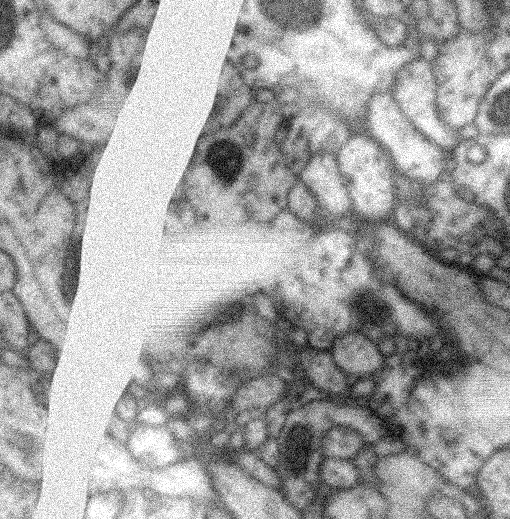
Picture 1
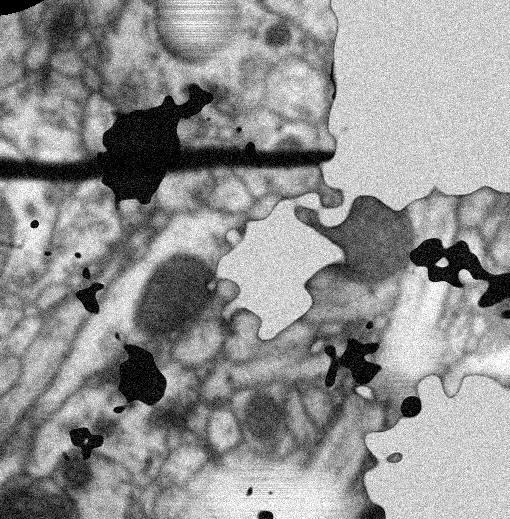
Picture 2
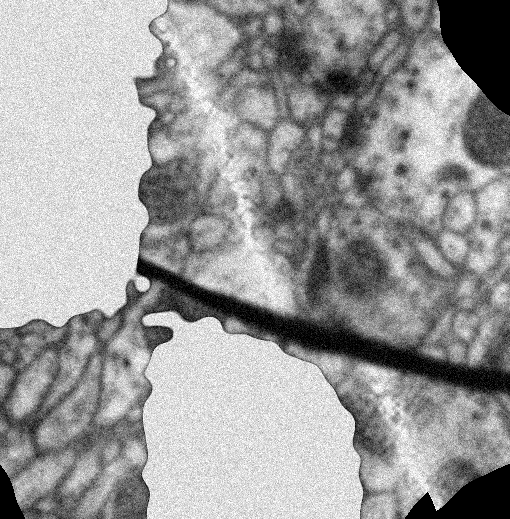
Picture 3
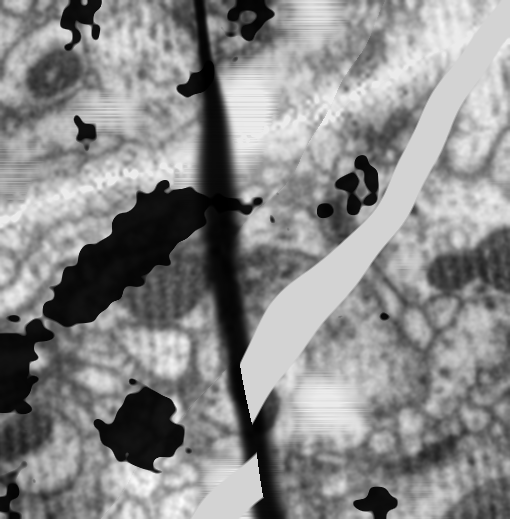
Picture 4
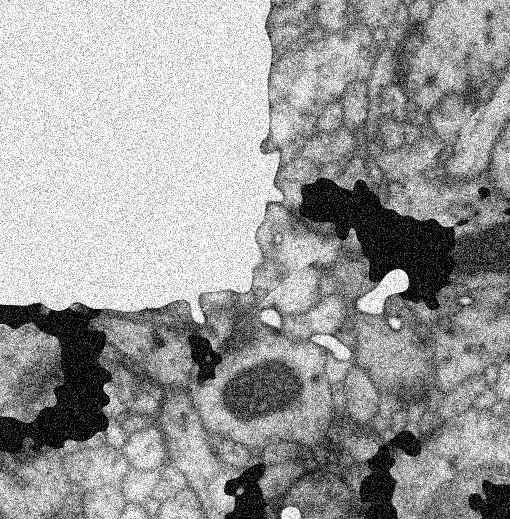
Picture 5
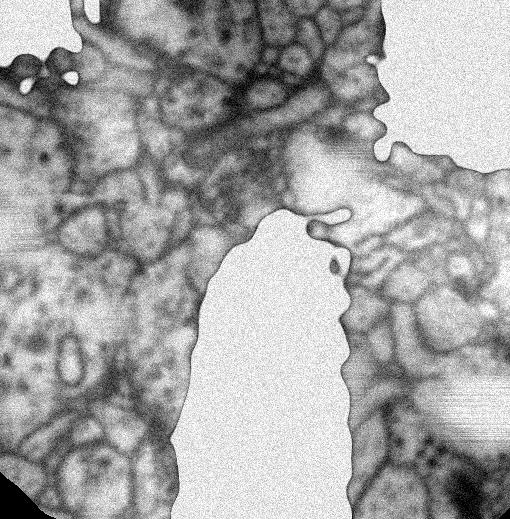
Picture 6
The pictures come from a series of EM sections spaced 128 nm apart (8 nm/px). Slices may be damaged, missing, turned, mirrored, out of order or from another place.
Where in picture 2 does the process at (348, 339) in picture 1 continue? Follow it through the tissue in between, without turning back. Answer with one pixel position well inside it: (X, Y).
(205, 341)

